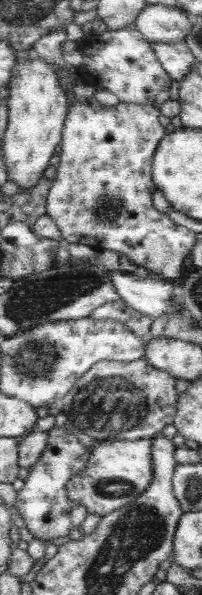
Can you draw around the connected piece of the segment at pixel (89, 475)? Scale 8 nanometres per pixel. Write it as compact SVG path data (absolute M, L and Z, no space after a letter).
M153 439L98 443L92 447L93 456L89 467L69 482L69 496L72 500L84 504L89 512L102 517L140 499L157 478L154 446Z

